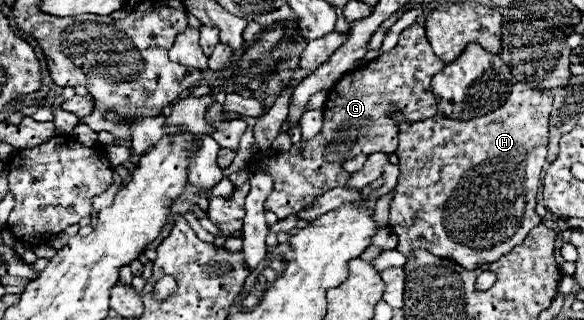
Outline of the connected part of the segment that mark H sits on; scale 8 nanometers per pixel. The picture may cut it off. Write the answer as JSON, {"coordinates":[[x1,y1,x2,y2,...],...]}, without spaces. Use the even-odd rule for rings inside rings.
{"coordinates":[[517,82,515,88,511,90,507,102,495,110,495,112,489,112,485,116,479,116,479,118,473,118,473,120,467,120,467,122,459,122,459,120,449,120,449,118,443,118,443,116,433,116,429,120,423,120,423,122,407,122,395,108,391,112,391,118,395,120,397,128,399,128,399,148,397,148,397,156,399,156,399,182,395,186,395,196,391,200,391,210,389,210,389,228,393,228,393,232,399,236,399,246,397,250,405,256,409,256,413,250,417,248,425,248,429,250,431,254,439,256,439,258,449,258,457,264,461,264,463,268,467,270,477,270,479,266,487,264,487,262,493,262,493,260,499,260,501,256,509,254,517,244,521,244,525,240,525,236,529,234,531,228,535,228,541,218,537,216,535,212,535,196,537,196,537,190,539,190,539,174,541,174,541,168,545,164,545,156,547,156,547,140,549,140,549,126,547,126,547,120,549,120,551,114,551,104,553,104,553,94,551,90,541,90,539,86,535,84,523,84,523,82]]}

